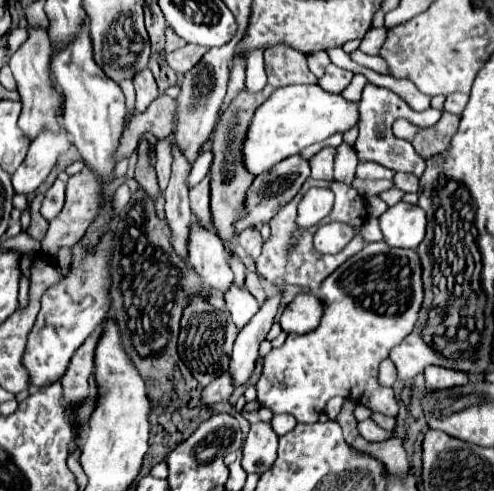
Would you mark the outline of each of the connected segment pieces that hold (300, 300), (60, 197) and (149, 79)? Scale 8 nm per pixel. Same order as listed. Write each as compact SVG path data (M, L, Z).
M302 292L298 294L282 312L280 316L280 324L282 330L292 334L306 334L312 328L316 328L316 324L320 324L320 316L322 316L322 304L320 300L310 294L310 292Z
M56 180L52 184L52 188L44 194L44 200L42 200L42 216L46 220L56 218L56 214L62 210L62 206L64 206L64 192L66 192L66 184L62 180Z
M144 68L144 72L136 72L134 88L136 88L136 112L144 112L148 104L158 96L158 86L150 68Z

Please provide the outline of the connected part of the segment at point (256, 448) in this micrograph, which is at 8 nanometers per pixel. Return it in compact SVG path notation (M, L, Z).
M258 422L250 426L250 432L242 450L242 468L248 474L264 474L276 460L278 436L270 422Z

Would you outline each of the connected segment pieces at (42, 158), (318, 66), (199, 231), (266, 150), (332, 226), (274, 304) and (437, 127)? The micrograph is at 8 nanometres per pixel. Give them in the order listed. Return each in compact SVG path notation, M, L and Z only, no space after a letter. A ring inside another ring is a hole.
M64 130L58 134L42 132L28 148L24 162L12 174L16 194L32 194L50 174L56 158L70 148L70 138Z
M314 52L314 54L308 54L306 58L308 58L308 66L310 66L310 70L314 72L314 76L316 76L316 78L322 78L324 68L330 64L328 54L326 54L326 52Z
M192 222L192 232L188 236L188 262L202 276L204 284L224 292L230 288L234 274L226 260L226 250L222 240L212 228L198 226Z
M318 84L284 86L272 92L272 96L256 108L248 136L244 140L244 166L252 176L268 172L280 160L298 154L314 142L324 142L336 132L346 132L358 124L358 104L344 100L340 94L330 94Z
M330 222L326 226L320 226L314 234L314 246L318 252L338 252L342 246L352 240L352 228L340 222ZM340 228L342 228L342 240L340 240Z
M272 296L270 300L266 300L260 306L256 316L240 330L236 344L234 344L234 352L232 352L232 362L228 368L228 374L232 376L234 388L248 384L248 380L254 372L256 360L258 360L260 342L270 332L278 306L280 306L280 296Z
M442 112L442 118L430 128L420 128L420 126L400 118L394 122L392 132L396 138L404 138L404 140L412 142L414 150L422 158L430 158L434 154L448 150L450 140L452 140L454 132L458 130L458 122L460 122L460 118L456 114L448 114L448 112Z

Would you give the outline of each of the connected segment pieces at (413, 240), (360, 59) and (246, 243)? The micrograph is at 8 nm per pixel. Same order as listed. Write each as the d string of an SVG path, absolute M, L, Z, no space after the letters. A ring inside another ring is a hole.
M398 202L380 216L386 244L396 248L416 248L424 240L426 212L420 206Z
M356 50L356 52L350 54L350 58L352 58L354 62L358 62L358 64L366 66L366 68L372 68L372 70L378 72L378 74L388 74L388 64L386 64L380 56L368 56L368 54Z
M246 228L244 232L240 232L240 246L252 256L252 258L258 258L260 252L262 252L262 236L256 228Z

